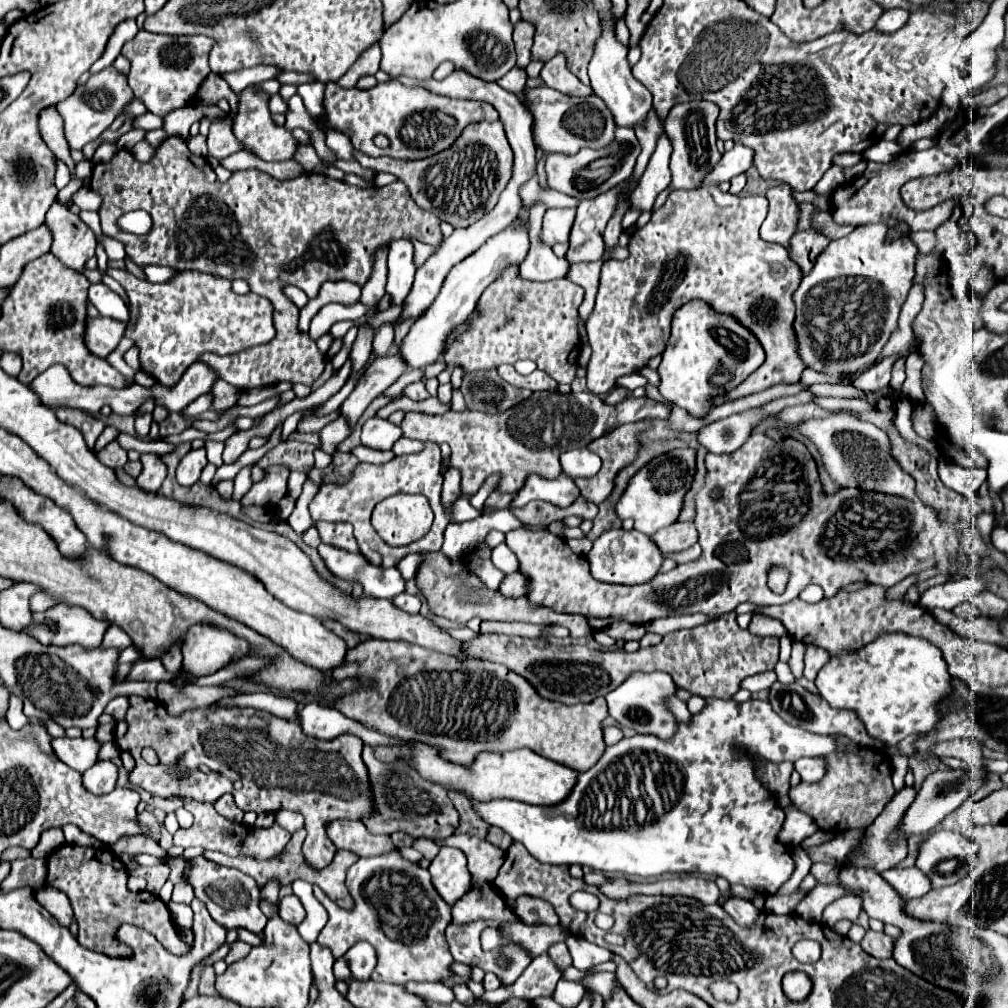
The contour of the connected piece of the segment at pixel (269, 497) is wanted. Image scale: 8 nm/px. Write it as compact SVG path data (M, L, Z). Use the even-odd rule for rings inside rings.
M277 464L277 466L269 466L265 468L265 476L263 480L255 482L251 486L251 490L243 496L241 504L243 506L263 506L267 510L275 510L279 500L287 496L287 480L289 480L289 466L285 464Z

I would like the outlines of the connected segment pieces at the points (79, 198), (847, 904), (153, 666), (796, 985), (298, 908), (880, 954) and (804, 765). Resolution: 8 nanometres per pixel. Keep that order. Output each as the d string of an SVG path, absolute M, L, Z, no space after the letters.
M83 186L83 188L73 196L73 202L75 202L81 210L93 210L93 212L97 212L99 206L101 206L101 196L95 194L91 188Z
M845 896L845 898L839 898L825 908L823 924L833 928L835 922L839 922L843 918L849 918L851 922L855 922L859 912L861 912L861 900L857 896Z
M159 658L153 660L145 660L145 662L137 662L133 666L133 670L129 672L131 680L153 680L153 682L171 682L177 676L183 674L183 668L177 672L167 672L165 666L161 664Z
M789 972L782 979L783 992L793 1002L801 1002L803 998L807 998L811 994L811 988L811 979L804 972Z
M295 894L283 898L283 902L279 904L279 916L281 916L285 922L291 922L291 924L295 924L295 926L303 920L303 906L299 904L299 898L297 898Z
M867 930L865 938L861 940L861 948L875 956L875 958L891 958L891 952L893 952L893 942L887 934L883 932L873 932L873 930Z
M803 758L795 762L795 770L799 772L803 782L819 782L825 776L825 758Z

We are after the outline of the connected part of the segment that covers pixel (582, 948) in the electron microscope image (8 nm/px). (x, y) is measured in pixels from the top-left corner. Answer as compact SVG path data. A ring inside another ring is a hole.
M571 936L567 940L567 946L569 946L569 952L573 956L573 966L579 970L589 970L589 968L603 964L603 962L609 962L613 958L613 954L607 948L591 944L579 936Z

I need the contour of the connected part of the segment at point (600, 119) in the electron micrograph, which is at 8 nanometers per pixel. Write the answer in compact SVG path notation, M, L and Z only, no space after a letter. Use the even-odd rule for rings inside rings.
M547 86L525 90L525 94L529 98L529 112L535 118L535 144L539 144L543 152L577 154L581 148L603 148L615 138L611 112L595 94L589 98L573 98Z

